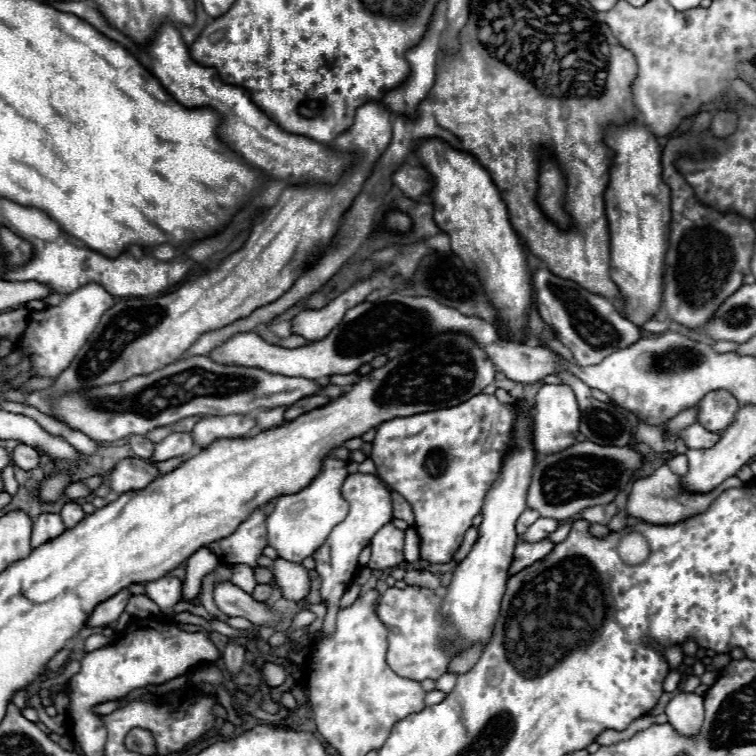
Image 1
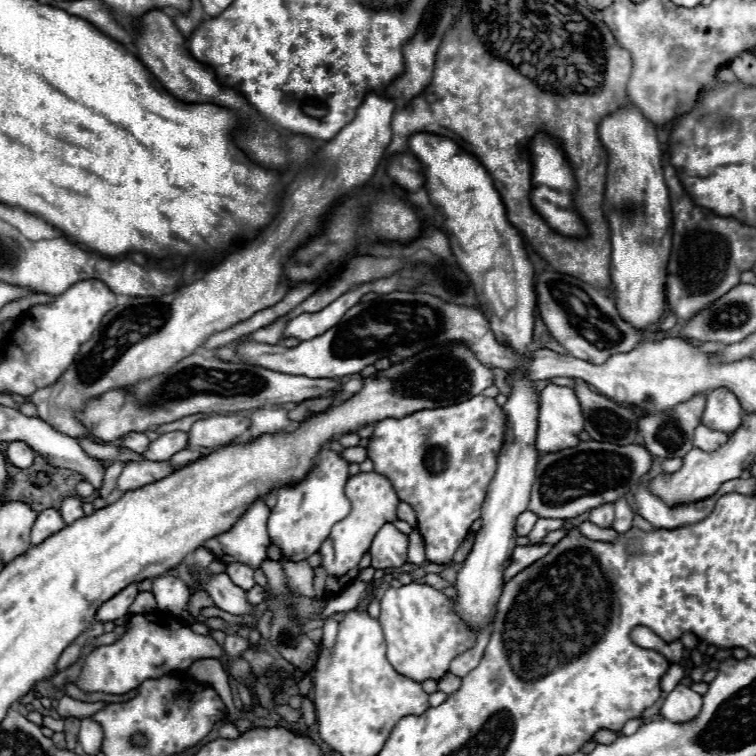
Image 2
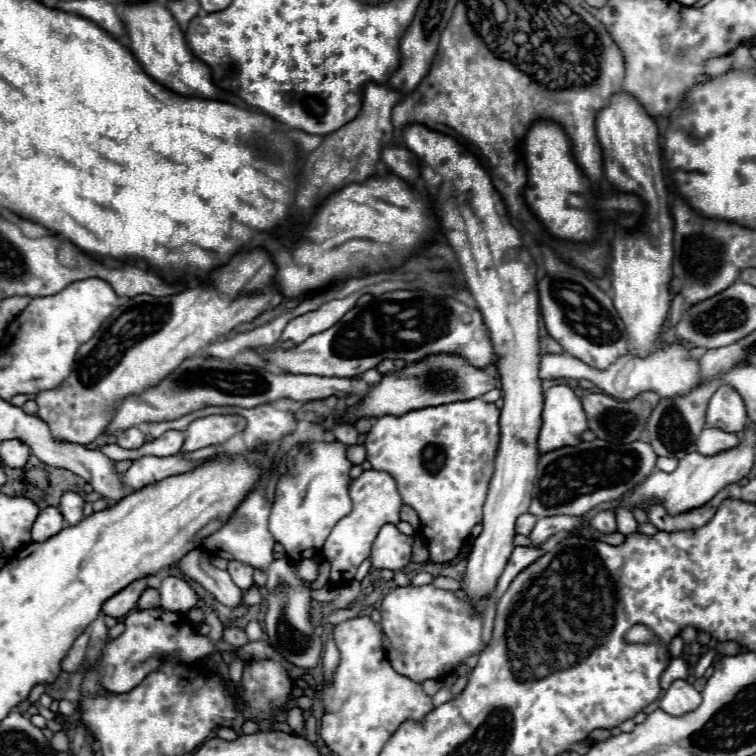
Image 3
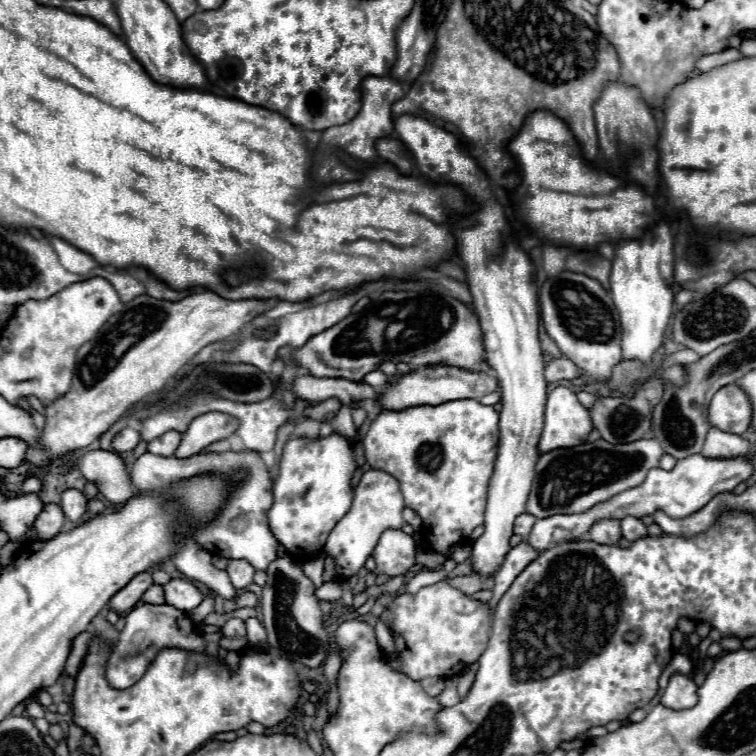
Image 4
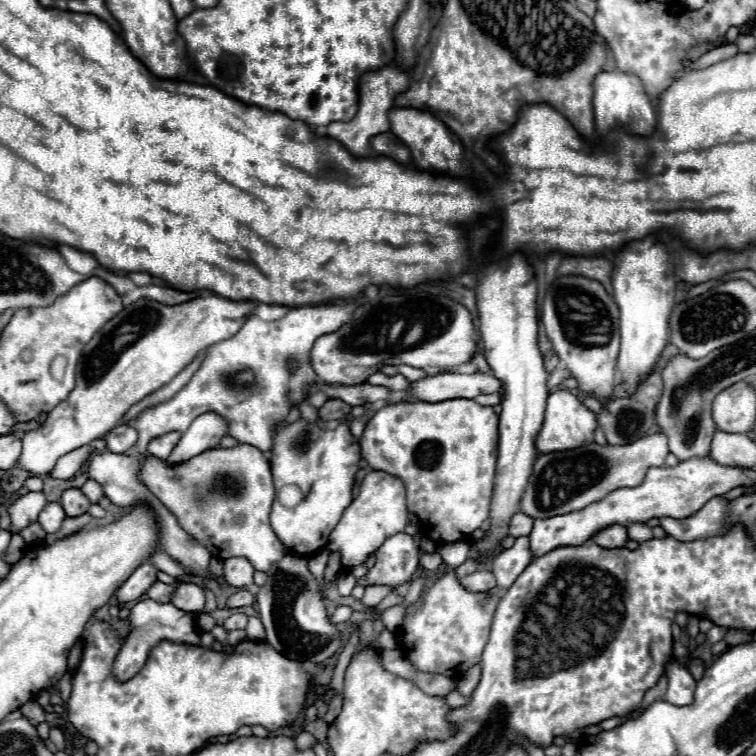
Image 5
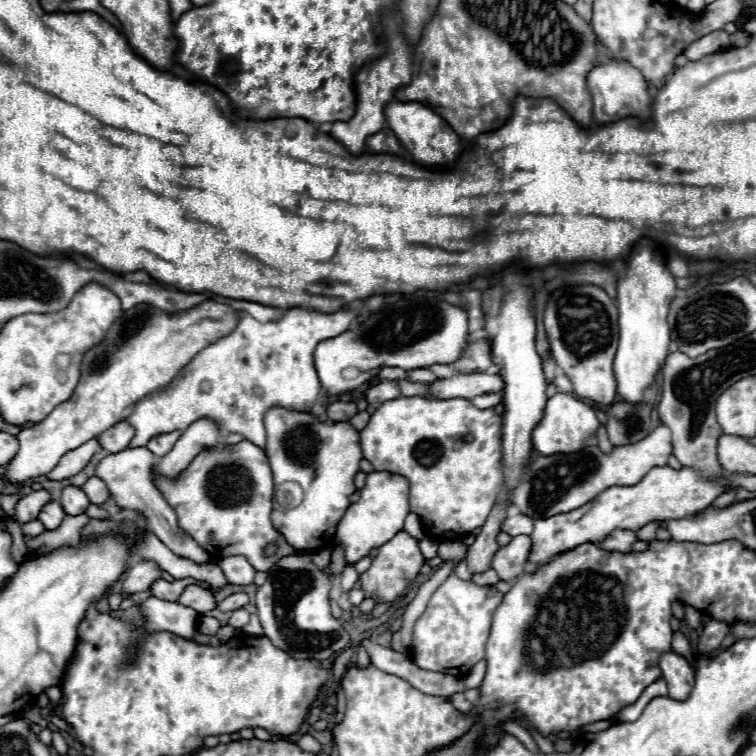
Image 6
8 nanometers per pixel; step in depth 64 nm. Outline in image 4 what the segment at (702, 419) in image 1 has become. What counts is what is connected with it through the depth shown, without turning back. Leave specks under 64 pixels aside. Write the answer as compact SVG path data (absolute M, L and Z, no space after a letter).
M728 384L714 394L708 410L710 424L732 434L742 434L752 422L752 404L738 384Z

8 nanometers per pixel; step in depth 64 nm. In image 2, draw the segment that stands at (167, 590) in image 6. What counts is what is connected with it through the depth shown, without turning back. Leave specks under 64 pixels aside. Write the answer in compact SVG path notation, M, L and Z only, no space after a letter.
M140 592L138 596L136 596L136 600L132 602L132 606L130 606L130 614L146 614L146 612L152 612L152 610L156 610L158 606L156 606L156 598L154 598L154 594L152 592Z

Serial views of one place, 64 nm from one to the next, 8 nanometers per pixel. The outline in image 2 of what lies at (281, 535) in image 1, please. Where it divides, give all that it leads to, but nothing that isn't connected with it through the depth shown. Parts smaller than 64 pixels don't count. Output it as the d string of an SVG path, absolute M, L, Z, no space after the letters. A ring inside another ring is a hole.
M320 448L312 470L296 486L278 488L278 502L268 518L268 534L272 544L276 544L284 558L290 562L306 560L316 554L322 542L328 538L332 526L350 514L350 500L344 494L348 482L348 462L330 448ZM308 496L308 508L302 508L304 498Z

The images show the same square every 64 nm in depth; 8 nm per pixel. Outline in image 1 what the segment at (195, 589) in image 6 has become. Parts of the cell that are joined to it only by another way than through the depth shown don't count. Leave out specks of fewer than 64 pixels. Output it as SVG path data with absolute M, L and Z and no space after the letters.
M162 576L158 580L146 582L146 596L156 602L162 612L172 614L172 608L182 600L182 580Z

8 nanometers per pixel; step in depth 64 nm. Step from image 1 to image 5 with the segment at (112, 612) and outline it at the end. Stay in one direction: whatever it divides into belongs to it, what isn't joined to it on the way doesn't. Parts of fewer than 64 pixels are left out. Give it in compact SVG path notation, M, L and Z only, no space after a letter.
M142 564L142 566L138 566L130 574L130 578L118 588L118 592L116 592L118 604L130 604L132 600L138 600L140 596L144 596L146 590L158 580L156 574L158 574L158 570L156 570L154 564Z

